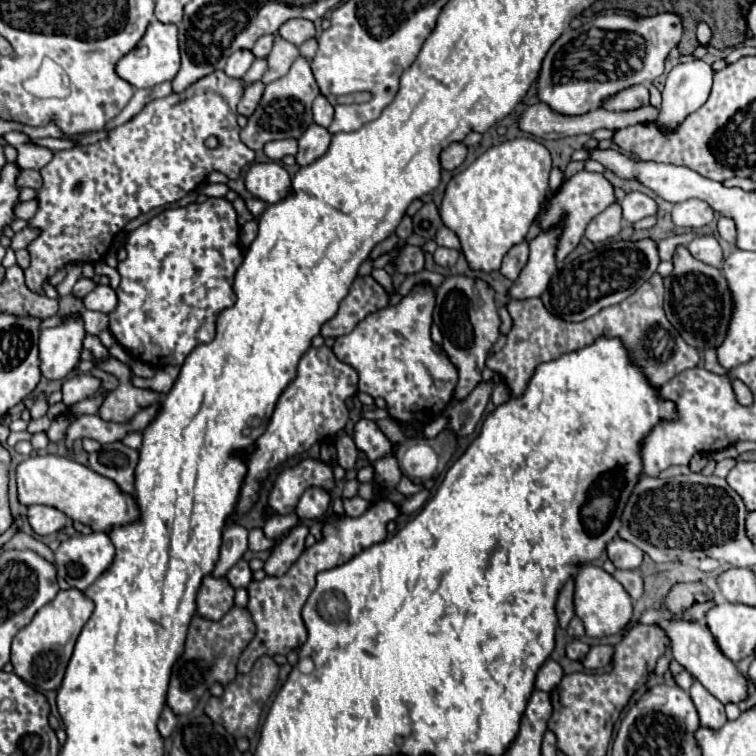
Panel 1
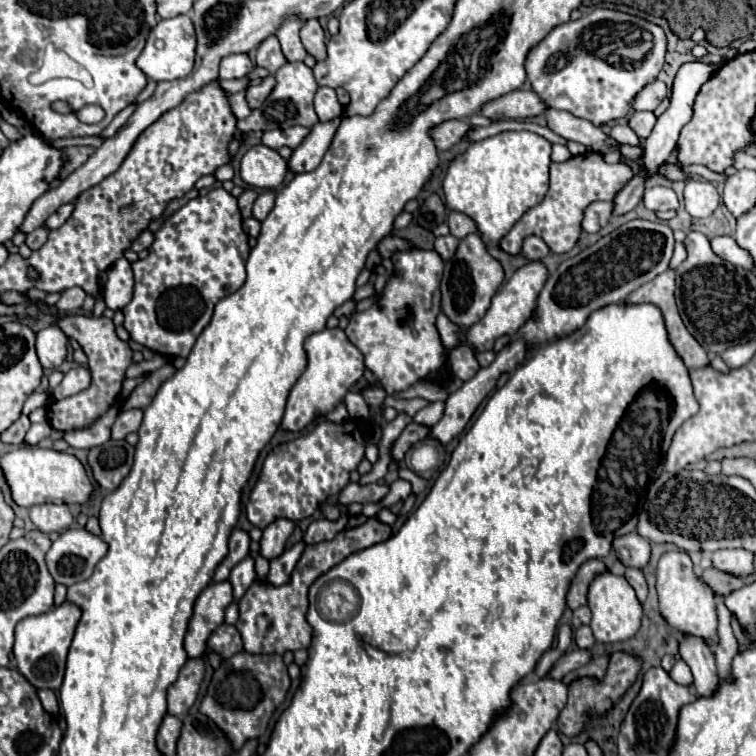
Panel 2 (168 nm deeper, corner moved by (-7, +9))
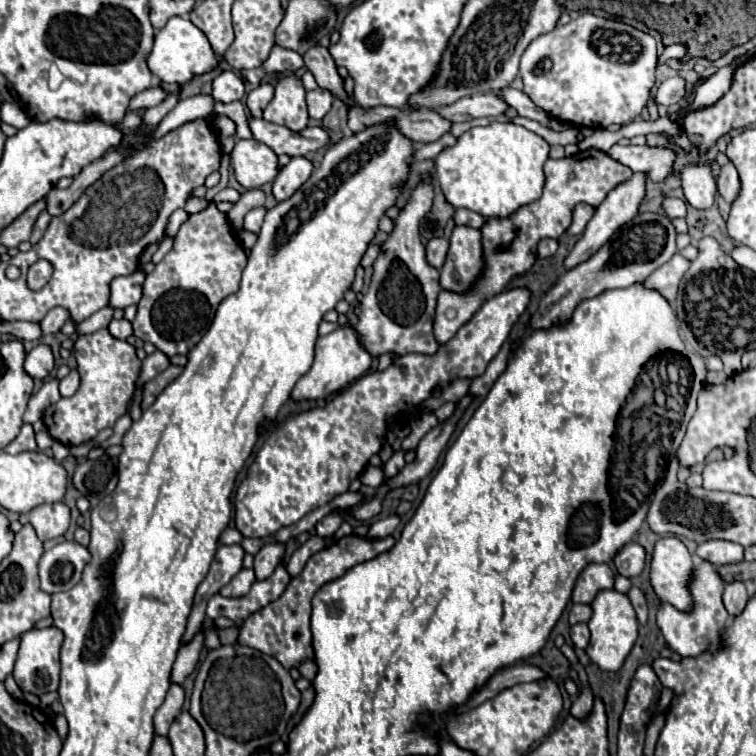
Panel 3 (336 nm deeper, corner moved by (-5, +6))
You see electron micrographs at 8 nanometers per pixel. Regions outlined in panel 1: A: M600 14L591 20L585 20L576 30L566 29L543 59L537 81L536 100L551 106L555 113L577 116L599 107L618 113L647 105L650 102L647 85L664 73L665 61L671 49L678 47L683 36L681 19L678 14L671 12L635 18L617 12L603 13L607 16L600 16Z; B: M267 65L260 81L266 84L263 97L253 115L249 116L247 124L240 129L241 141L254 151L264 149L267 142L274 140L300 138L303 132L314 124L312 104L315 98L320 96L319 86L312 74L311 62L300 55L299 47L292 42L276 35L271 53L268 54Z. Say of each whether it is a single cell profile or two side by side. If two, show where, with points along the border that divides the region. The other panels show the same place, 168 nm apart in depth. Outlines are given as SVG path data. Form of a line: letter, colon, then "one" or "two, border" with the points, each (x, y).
A: two, border (647, 84), (629, 85), (612, 96), (608, 96), (601, 103), (602, 106)
B: two, border (299, 54), (283, 75), (266, 85)

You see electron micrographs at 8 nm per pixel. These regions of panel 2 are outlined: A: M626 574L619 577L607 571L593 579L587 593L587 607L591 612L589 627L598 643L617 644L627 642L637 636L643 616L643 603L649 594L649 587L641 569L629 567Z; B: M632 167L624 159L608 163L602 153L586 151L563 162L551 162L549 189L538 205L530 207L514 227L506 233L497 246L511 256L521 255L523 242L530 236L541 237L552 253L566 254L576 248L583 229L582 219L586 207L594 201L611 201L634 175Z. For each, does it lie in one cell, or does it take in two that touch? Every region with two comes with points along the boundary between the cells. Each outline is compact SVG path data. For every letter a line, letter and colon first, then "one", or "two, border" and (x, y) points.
A: two, border (624, 576), (635, 596), (642, 604)
B: one

